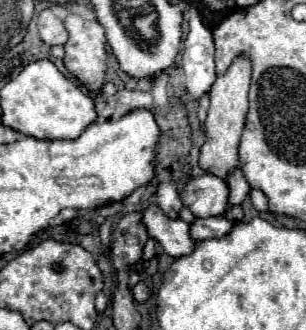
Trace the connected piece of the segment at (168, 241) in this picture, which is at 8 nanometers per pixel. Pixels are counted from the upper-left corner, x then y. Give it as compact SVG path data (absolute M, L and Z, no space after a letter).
M156 203L142 211L142 223L148 235L162 245L166 255L178 259L194 251L194 241L190 239L190 225L182 219L166 219Z

